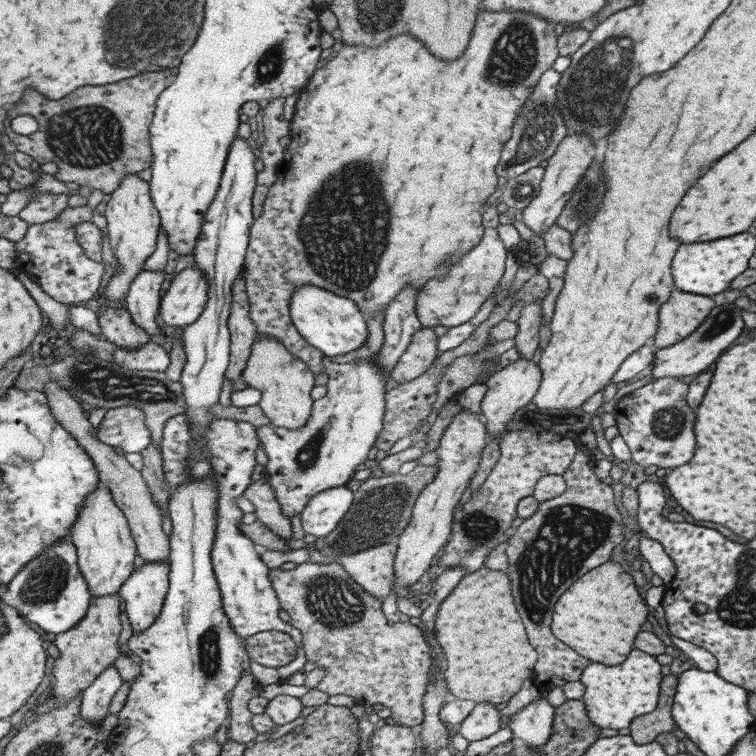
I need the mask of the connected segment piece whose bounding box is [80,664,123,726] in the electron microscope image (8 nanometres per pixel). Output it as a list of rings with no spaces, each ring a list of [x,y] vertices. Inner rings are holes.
[[[112,664],[103,670],[82,692],[80,716],[86,722],[99,726],[110,714],[110,701],[122,684],[123,680],[116,665]]]

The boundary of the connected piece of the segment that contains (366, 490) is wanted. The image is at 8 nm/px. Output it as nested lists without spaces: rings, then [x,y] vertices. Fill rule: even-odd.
[[[416,464],[406,475],[398,472],[395,475],[364,480],[358,490],[353,492],[354,502],[342,517],[338,528],[324,538],[318,537],[313,546],[324,556],[342,556],[395,542],[411,519],[419,492],[431,482],[436,473],[437,464],[429,466]]]

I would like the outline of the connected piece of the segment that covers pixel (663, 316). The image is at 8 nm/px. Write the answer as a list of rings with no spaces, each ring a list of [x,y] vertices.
[[[675,288],[659,308],[659,323],[654,335],[656,348],[675,345],[680,339],[692,334],[715,306],[713,297]]]

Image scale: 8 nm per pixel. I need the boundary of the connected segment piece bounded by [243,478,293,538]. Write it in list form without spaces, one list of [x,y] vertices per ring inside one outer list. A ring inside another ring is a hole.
[[[265,479],[254,481],[243,494],[255,506],[257,519],[281,538],[292,537],[292,524],[276,500],[274,487]]]

